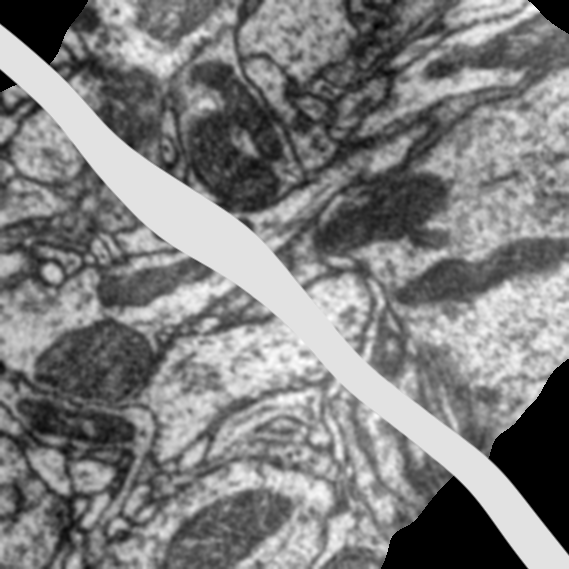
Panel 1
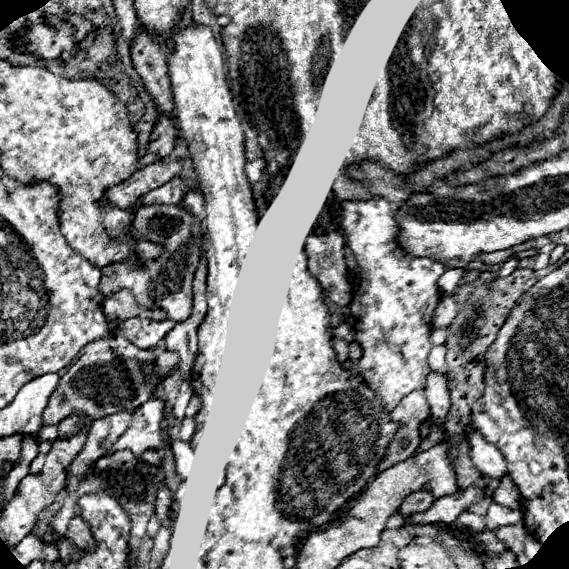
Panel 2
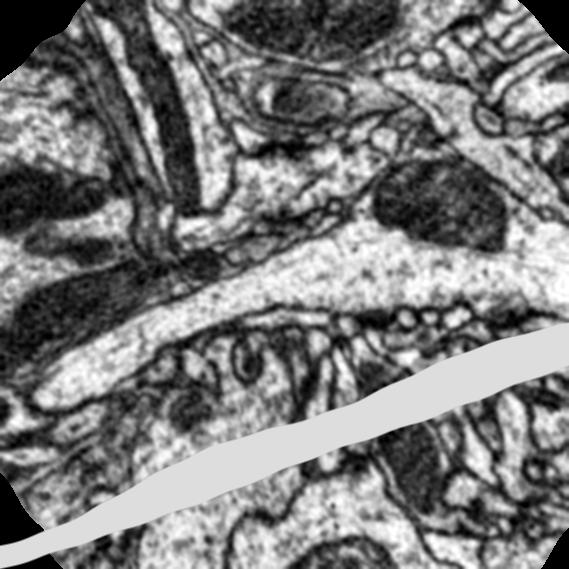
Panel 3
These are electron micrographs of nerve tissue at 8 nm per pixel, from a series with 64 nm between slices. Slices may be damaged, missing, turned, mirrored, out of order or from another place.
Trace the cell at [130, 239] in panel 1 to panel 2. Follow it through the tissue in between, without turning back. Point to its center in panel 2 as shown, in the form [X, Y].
[185, 337]

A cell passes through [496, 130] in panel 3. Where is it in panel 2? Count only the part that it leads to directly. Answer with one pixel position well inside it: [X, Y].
[413, 504]

